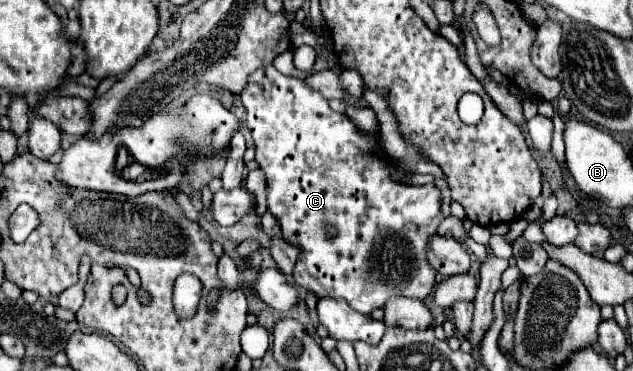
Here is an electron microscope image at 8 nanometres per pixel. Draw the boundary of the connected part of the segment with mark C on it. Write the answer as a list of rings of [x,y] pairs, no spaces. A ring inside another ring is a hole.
[[[266,67],[248,77],[248,87],[240,97],[256,145],[256,161],[266,173],[268,213],[278,221],[282,239],[300,249],[294,267],[296,283],[314,291],[316,297],[342,297],[362,313],[380,309],[390,297],[398,295],[428,297],[434,287],[434,269],[424,261],[424,247],[444,219],[440,213],[442,191],[434,183],[412,187],[392,179],[380,139],[360,135],[346,115],[332,111],[324,97],[304,87],[302,79]]]

